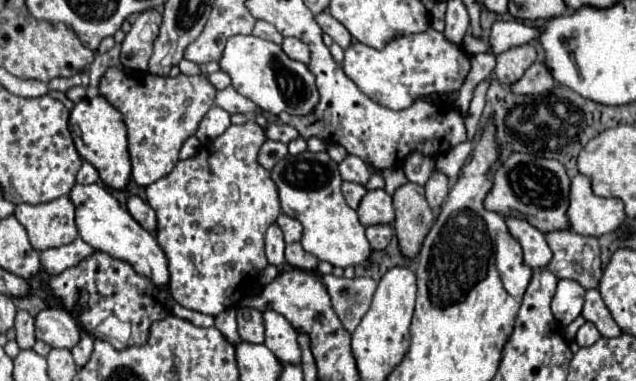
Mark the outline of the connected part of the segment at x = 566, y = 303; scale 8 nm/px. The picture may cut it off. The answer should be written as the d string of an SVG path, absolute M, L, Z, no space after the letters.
M568 279L558 281L556 295L552 299L552 313L560 327L568 327L580 313L584 305L584 289Z

